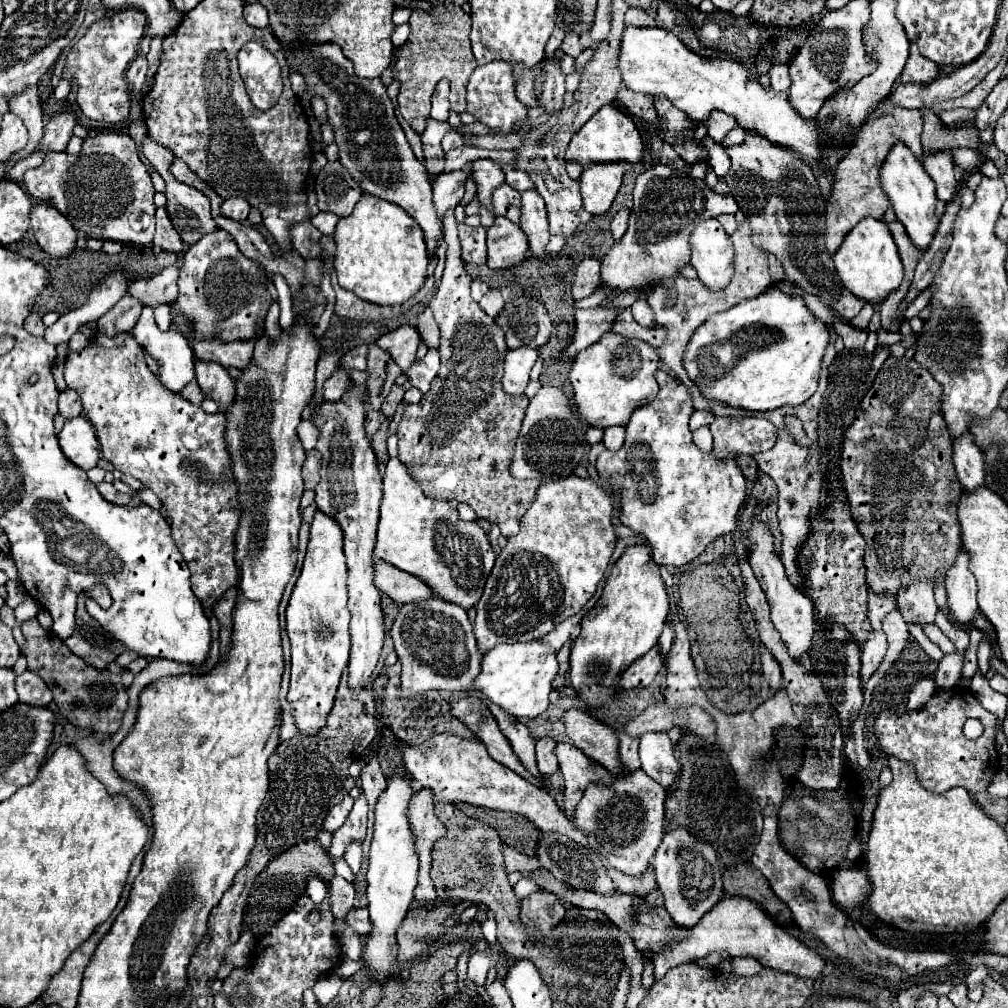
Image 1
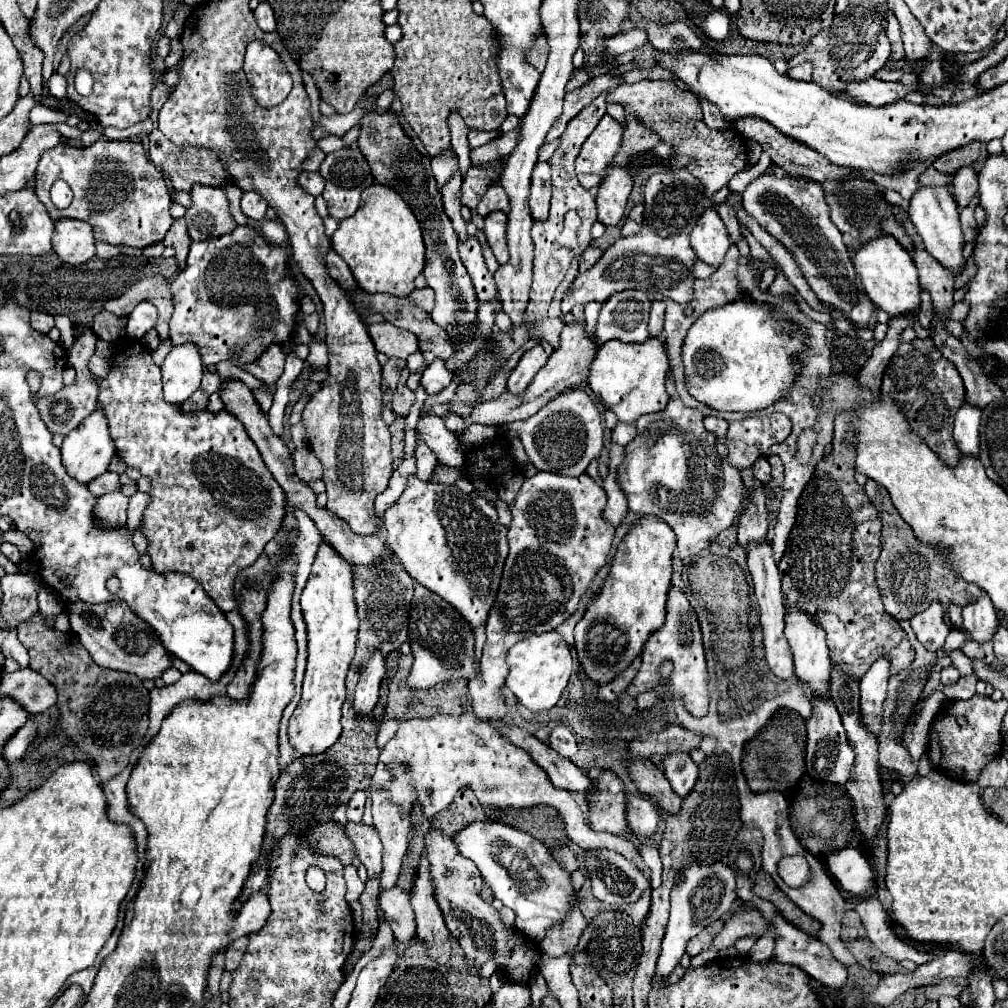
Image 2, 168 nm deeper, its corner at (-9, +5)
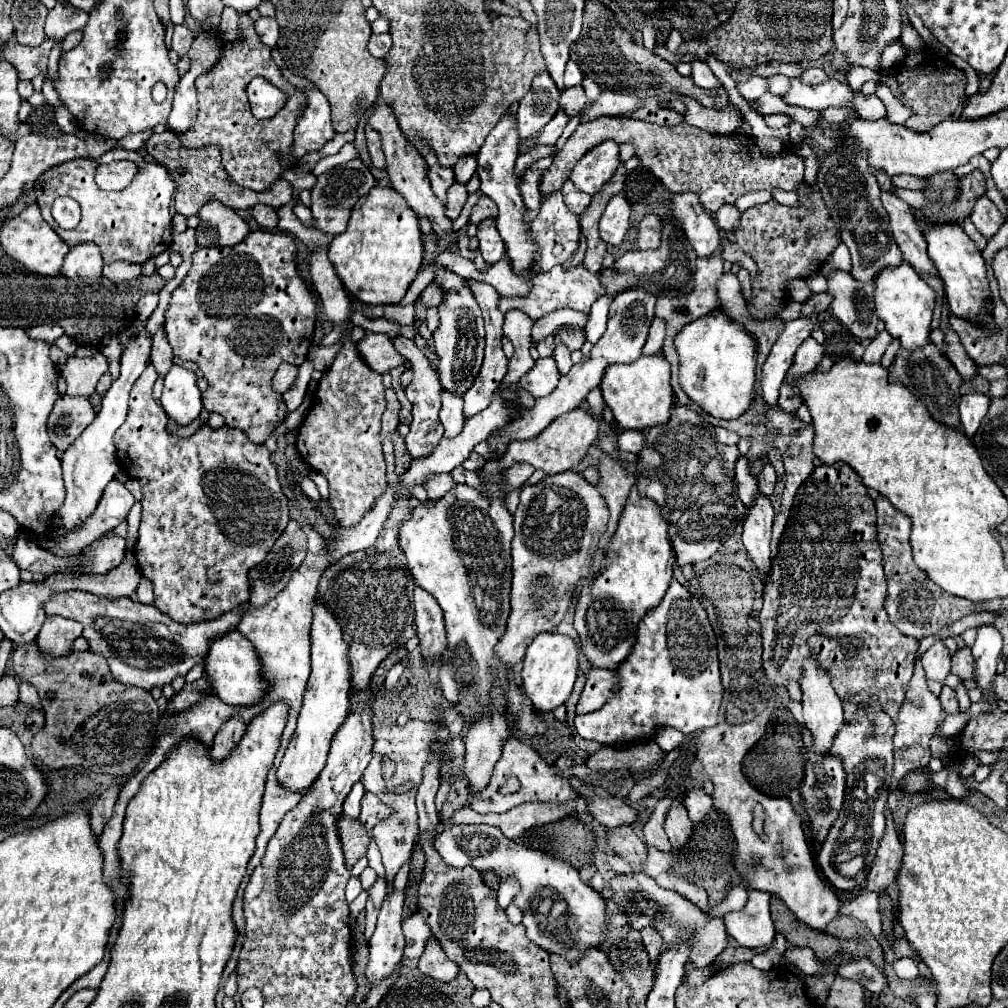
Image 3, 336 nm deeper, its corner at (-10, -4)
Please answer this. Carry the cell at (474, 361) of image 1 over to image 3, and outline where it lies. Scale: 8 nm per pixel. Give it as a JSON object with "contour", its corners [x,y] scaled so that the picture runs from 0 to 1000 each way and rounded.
{"contour":[[[405,136],[405,140],[421,154],[421,158],[423,158],[423,162],[425,162],[425,176],[427,176],[427,182],[429,182],[429,189],[431,189],[431,193],[433,193],[438,201],[442,201],[444,186],[452,182],[450,170],[437,166],[435,160],[433,160],[433,156],[431,156],[431,152],[425,148],[423,142],[415,140],[413,136]]]}

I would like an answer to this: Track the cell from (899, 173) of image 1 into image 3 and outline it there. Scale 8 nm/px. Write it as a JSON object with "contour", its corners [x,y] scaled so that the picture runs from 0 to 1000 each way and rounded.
{"contour":[[[921,221],[917,235],[921,241],[921,255],[931,265],[933,277],[937,279],[942,309],[954,316],[962,316],[966,320],[982,324],[984,311],[976,305],[976,299],[982,295],[978,261],[966,239],[954,229],[952,221]]]}

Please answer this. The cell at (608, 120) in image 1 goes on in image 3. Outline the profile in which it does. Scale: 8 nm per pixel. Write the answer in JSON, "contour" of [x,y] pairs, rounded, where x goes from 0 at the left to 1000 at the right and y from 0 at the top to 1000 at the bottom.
{"contour":[[[599,140],[597,144],[587,146],[567,168],[565,180],[579,191],[589,193],[597,184],[607,176],[615,162],[613,144],[609,140]]]}

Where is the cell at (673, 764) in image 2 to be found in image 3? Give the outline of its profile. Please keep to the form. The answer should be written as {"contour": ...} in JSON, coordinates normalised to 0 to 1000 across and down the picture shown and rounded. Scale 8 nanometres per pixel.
{"contour":[[[688,781],[688,783],[681,785],[679,801],[683,803],[685,813],[690,816],[690,814],[696,814],[702,809],[702,805],[706,801],[706,793],[704,793],[704,789],[698,787],[696,781]]]}

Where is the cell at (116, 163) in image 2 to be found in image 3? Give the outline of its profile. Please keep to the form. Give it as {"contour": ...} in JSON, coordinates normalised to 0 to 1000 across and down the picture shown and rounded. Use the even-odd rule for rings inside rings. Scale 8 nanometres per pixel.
{"contour":[[[107,150],[97,162],[111,162],[127,158],[133,160],[139,170],[133,176],[133,180],[123,188],[123,189],[101,189],[93,182],[93,170],[95,170],[95,160],[91,158],[69,158],[63,160],[48,170],[42,172],[36,184],[36,199],[40,203],[40,211],[44,219],[67,241],[67,243],[77,243],[81,239],[91,239],[99,245],[99,251],[105,261],[123,257],[129,261],[145,261],[147,257],[163,251],[169,243],[171,237],[171,215],[167,211],[169,199],[173,193],[173,180],[165,172],[165,168],[159,162],[147,162],[143,156],[135,150]],[[67,193],[75,197],[81,205],[81,217],[77,225],[71,229],[63,229],[56,223],[56,219],[50,213],[50,205],[56,195]]]}

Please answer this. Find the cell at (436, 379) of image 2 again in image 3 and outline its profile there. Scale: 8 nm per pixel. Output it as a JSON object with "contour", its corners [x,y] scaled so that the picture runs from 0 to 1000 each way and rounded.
{"contour":[[[442,386],[437,388],[437,396],[438,396],[438,406],[437,406],[437,418],[442,426],[440,432],[450,434],[452,430],[456,430],[456,424],[460,420],[460,412],[458,412],[458,394],[452,390],[446,390]]]}

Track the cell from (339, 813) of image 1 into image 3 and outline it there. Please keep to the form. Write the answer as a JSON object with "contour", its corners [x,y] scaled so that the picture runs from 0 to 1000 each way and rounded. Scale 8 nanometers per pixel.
{"contour":[[[363,787],[361,791],[359,791],[359,807],[357,807],[357,816],[361,818],[361,822],[367,826],[369,824],[369,820],[375,816],[375,814],[379,814],[381,811],[385,811],[385,807],[387,807],[387,803],[381,799],[381,797],[377,797],[377,793],[371,789],[371,787]]]}

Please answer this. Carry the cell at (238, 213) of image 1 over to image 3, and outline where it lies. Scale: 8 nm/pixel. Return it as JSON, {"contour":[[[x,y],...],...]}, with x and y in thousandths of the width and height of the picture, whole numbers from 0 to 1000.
{"contour":[[[252,203],[250,205],[250,215],[254,217],[254,221],[262,227],[272,227],[276,223],[276,213],[274,207],[268,203]]]}

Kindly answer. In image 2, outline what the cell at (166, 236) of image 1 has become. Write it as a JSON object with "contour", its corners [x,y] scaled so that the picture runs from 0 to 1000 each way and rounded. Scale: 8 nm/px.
{"contour":[[[184,216],[172,218],[172,224],[168,226],[162,242],[174,246],[174,256],[176,256],[176,262],[178,262],[178,268],[180,268],[184,264],[184,258],[186,258],[186,252],[188,252],[188,244],[189,244],[189,236],[186,232]]]}

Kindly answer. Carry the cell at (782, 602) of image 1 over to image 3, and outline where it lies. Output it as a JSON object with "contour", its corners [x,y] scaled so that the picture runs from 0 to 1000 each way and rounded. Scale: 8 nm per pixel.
{"contour":[[[802,650],[798,660],[796,660],[796,672],[794,672],[794,684],[796,684],[796,701],[798,701],[798,715],[800,721],[806,725],[808,729],[808,739],[802,741],[802,753],[808,757],[812,755],[817,747],[821,747],[821,741],[825,739],[825,731],[829,729],[829,725],[833,723],[833,719],[837,717],[837,707],[835,707],[835,699],[833,693],[823,678],[823,670],[817,662],[813,662],[810,650]]]}

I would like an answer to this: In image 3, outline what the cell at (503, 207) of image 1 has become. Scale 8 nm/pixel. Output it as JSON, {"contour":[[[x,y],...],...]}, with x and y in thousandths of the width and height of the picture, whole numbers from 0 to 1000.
{"contour":[[[478,193],[476,199],[472,201],[468,213],[466,213],[466,219],[476,221],[476,219],[480,219],[484,215],[492,215],[492,201],[484,193]]]}

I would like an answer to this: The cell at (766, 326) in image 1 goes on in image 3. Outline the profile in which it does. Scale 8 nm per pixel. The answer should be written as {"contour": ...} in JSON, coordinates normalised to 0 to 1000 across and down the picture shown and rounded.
{"contour":[[[716,309],[698,313],[683,320],[671,332],[675,352],[675,382],[679,390],[694,402],[696,408],[710,416],[732,416],[748,400],[750,386],[750,336]]]}

